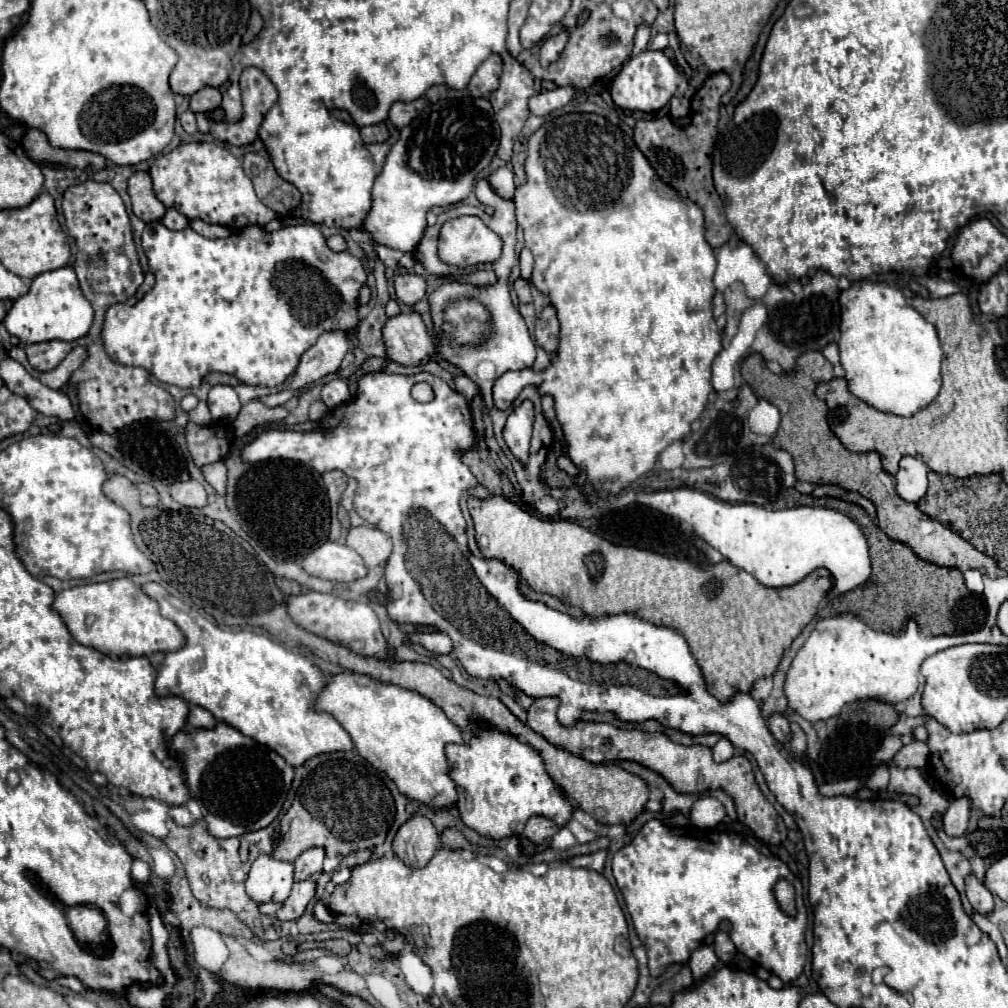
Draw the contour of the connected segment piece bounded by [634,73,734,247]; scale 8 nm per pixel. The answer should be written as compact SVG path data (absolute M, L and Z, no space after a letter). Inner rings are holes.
M726 73L710 75L692 97L692 121L688 127L674 125L674 121L668 115L656 119L640 119L634 127L634 141L640 147L640 151L648 157L652 167L656 167L658 175L676 191L680 191L682 195L686 195L688 199L702 207L706 217L706 241L712 247L728 243L730 235L734 233L732 225L728 225L724 203L718 197L712 181L712 147L718 139L720 97L730 89L730 85L732 81ZM638 125L642 127L638 129Z

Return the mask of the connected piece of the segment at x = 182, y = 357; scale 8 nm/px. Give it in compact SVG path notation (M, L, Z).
M154 221L154 223L148 223L142 231L142 249L148 257L150 273L154 273L154 277L156 277L156 285L132 307L128 307L124 303L112 305L106 313L102 339L104 339L106 351L108 351L108 355L112 355L112 359L116 359L118 363L124 363L124 365L144 367L162 383L176 385L180 389L194 389L200 385L202 377L208 371L222 371L222 373L234 375L238 381L242 381L244 385L250 385L250 387L278 387L296 371L296 365L298 365L302 353L308 347L312 347L322 333L344 331L346 335L352 335L352 331L358 327L358 291L366 283L364 265L358 257L354 257L346 251L334 253L326 245L324 235L320 233L320 229L314 223L290 225L290 227L282 227L280 231L272 231L272 233L268 233L262 225L248 225L242 229L234 229L224 239L206 239L206 237L198 235L196 231L192 231L190 227L186 227L182 231L170 231L160 221Z

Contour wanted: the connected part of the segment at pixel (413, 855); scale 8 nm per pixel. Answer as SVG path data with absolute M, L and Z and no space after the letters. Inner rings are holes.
M414 815L408 819L394 837L394 853L408 867L424 867L438 849L440 835L430 819Z

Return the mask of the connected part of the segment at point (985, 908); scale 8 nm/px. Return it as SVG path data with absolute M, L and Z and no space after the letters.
M966 875L964 883L966 883L966 897L968 897L972 909L976 913L980 913L980 915L988 915L992 911L992 907L994 907L992 893L974 875Z

